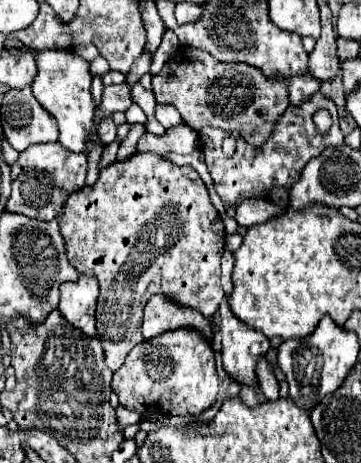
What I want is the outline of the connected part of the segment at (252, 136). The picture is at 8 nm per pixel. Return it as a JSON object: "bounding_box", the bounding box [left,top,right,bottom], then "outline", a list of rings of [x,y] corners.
{"bounding_box":[153,46,289,146],"outline":[[[179,46],[161,72],[153,76],[153,94],[157,104],[173,104],[191,130],[199,132],[203,126],[215,126],[227,132],[239,132],[251,146],[261,146],[269,140],[277,118],[289,106],[285,80],[263,78],[249,64],[219,62],[209,52],[191,46]]]}

